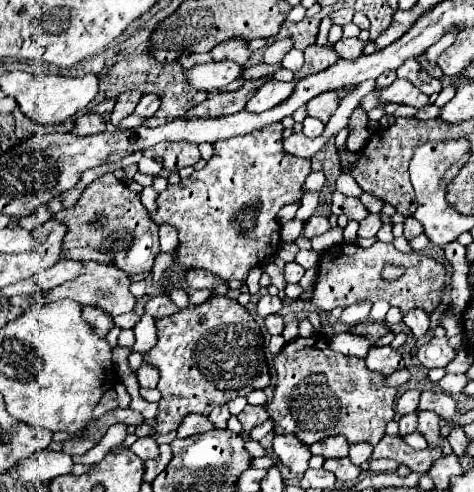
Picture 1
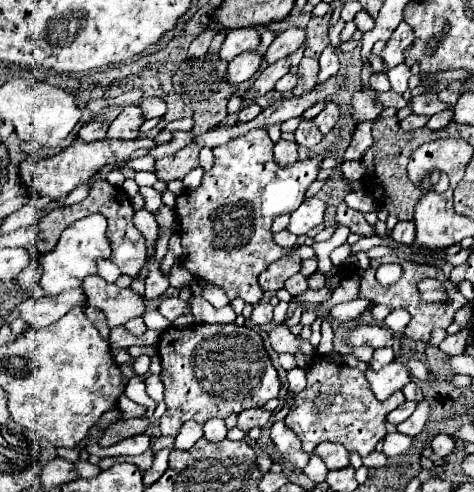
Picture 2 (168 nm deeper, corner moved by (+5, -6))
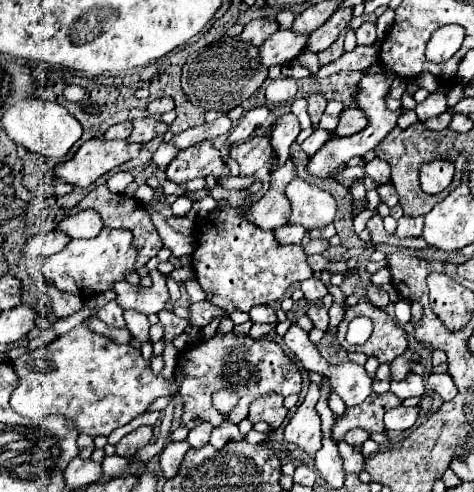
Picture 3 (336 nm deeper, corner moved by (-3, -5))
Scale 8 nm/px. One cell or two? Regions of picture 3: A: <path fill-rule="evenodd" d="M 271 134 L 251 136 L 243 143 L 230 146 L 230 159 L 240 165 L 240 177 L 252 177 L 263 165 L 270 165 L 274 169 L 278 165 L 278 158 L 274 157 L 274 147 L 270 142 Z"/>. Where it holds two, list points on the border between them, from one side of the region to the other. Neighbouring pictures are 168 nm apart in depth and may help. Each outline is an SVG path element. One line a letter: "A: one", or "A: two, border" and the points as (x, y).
A: one

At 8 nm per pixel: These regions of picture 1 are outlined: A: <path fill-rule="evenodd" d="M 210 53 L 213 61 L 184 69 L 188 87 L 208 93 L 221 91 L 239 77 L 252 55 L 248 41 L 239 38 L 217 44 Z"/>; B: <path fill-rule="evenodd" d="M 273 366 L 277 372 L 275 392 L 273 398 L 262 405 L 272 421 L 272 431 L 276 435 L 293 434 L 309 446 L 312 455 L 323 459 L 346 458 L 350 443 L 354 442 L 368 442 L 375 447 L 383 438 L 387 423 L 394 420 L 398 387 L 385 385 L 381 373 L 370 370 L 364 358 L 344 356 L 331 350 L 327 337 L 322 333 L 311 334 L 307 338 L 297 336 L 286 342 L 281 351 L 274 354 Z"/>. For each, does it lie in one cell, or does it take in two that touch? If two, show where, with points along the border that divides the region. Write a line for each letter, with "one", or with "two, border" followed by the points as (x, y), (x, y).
A: two, border (213, 61), (229, 59), (243, 67)
B: two, border (349, 443), (343, 435), (338, 434), (325, 437), (308, 445)

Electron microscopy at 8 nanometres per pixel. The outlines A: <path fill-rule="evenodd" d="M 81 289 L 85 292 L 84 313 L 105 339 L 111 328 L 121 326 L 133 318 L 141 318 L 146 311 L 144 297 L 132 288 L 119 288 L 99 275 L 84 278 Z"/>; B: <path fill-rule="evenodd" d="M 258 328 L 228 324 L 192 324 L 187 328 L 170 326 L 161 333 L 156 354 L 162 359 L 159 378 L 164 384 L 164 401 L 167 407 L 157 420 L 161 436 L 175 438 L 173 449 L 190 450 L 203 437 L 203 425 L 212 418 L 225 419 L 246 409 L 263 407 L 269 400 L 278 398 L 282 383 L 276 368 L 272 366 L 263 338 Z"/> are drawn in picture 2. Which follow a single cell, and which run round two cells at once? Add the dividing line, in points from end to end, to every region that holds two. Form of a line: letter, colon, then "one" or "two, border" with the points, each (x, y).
A: two, border (86, 305), (97, 307), (104, 314), (104, 318), (110, 328)
B: two, border (201, 426), (195, 420), (188, 420), (181, 426), (175, 437)

